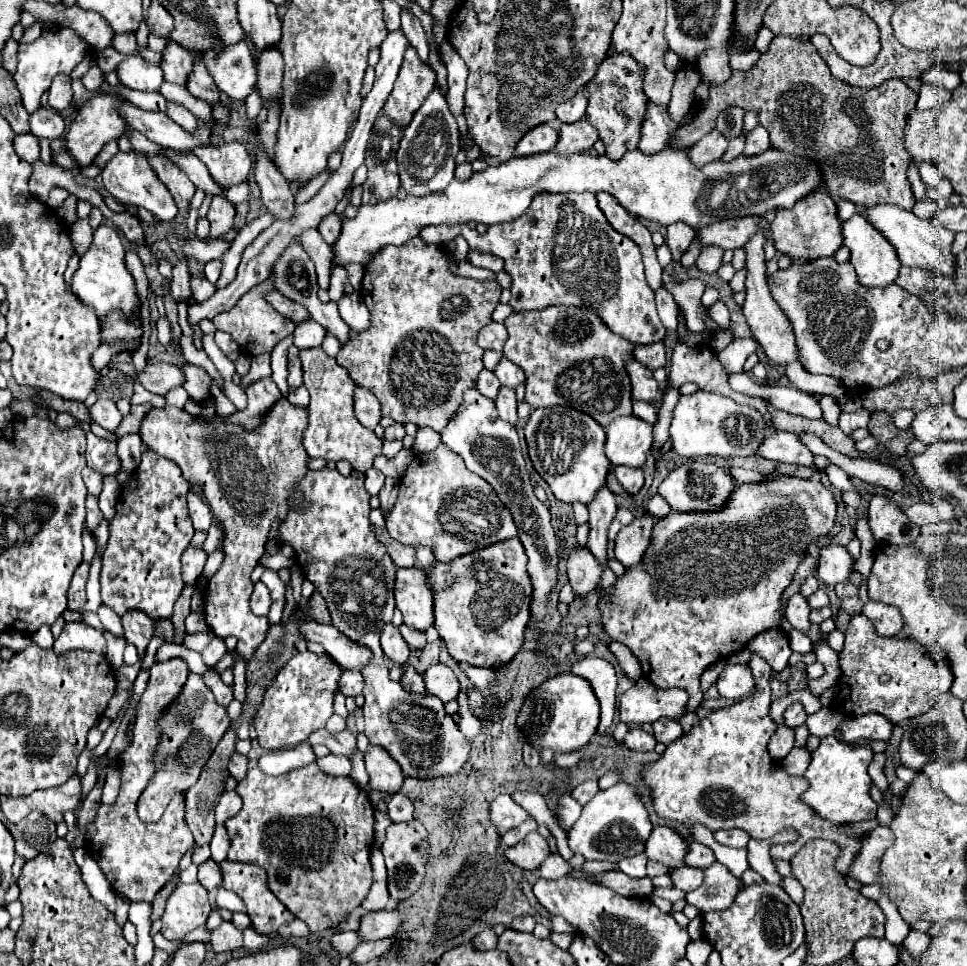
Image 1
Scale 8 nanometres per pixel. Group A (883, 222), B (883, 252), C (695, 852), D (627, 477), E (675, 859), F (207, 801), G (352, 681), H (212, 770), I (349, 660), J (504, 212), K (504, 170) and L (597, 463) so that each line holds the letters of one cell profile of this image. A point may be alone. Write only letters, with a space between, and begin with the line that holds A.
A
B
C
D
E
F H
G
I
J K
L

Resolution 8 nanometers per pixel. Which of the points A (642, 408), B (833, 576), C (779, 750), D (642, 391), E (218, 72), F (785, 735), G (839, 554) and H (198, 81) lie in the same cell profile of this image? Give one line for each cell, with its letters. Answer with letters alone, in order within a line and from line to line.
A
B G
C F
D
E
H

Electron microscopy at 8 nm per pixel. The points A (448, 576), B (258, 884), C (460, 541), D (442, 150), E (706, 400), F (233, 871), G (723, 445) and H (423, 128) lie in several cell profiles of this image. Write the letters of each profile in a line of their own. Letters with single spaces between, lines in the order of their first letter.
A
B F
C
D H
E G

